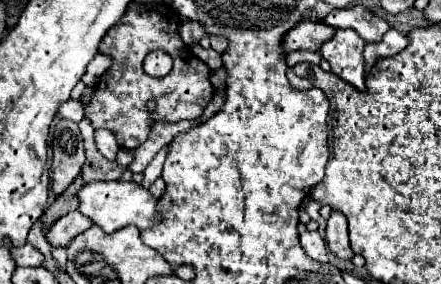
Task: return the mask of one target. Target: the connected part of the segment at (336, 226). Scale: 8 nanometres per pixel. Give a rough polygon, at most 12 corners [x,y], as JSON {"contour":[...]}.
{"contour":[[345,215],[327,219],[327,245],[339,259],[353,259]]}

